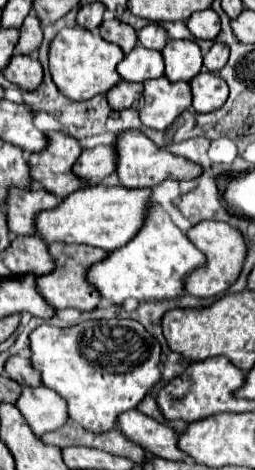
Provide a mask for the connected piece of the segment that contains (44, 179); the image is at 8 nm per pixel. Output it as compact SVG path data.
M47 132L47 146L41 152L31 154L27 160L31 178L43 184L45 190L57 194L59 198L65 198L65 194L83 188L81 182L69 174L79 154L81 146L73 136L63 132Z

